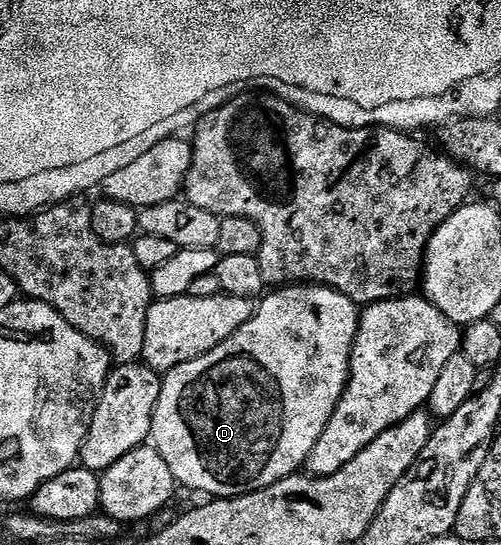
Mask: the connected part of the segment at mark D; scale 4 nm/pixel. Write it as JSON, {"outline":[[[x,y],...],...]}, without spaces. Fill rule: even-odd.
{"outline":[[[298,284],[274,289],[266,293],[260,299],[257,314],[235,332],[219,348],[191,360],[187,364],[179,364],[179,368],[169,371],[164,375],[161,391],[159,392],[159,404],[155,408],[153,417],[152,445],[167,460],[167,468],[171,468],[174,483],[186,486],[189,490],[198,490],[201,494],[209,494],[213,498],[234,498],[240,494],[250,494],[256,490],[267,488],[279,480],[296,474],[308,463],[311,448],[323,436],[339,400],[343,396],[345,386],[349,382],[349,361],[353,355],[353,346],[357,342],[357,324],[359,321],[359,307],[347,296],[330,286],[316,284]]]}

